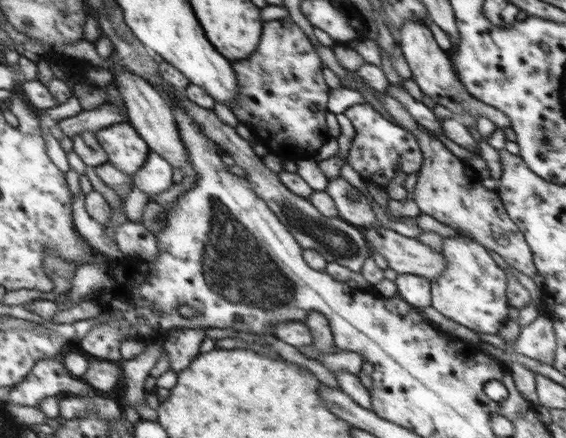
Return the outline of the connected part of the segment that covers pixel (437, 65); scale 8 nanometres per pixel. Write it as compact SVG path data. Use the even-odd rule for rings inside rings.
M407 20L400 28L397 43L401 46L406 62L412 71L412 79L418 84L424 95L430 96L436 105L442 104L444 108L451 110L456 117L463 112L469 112L476 119L480 116L488 117L488 120L491 120L500 129L511 127L510 119L501 110L474 98L466 90L459 76L455 73L448 52L436 43L427 25L420 21Z

